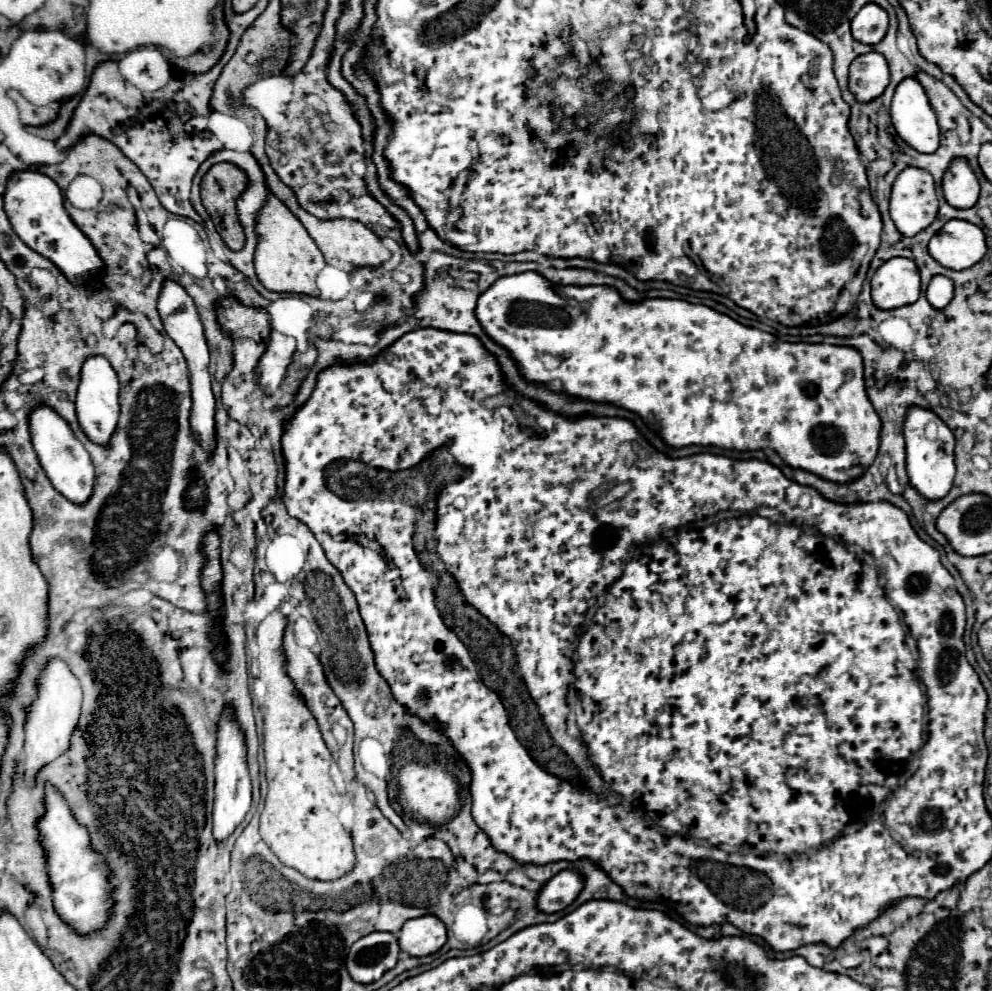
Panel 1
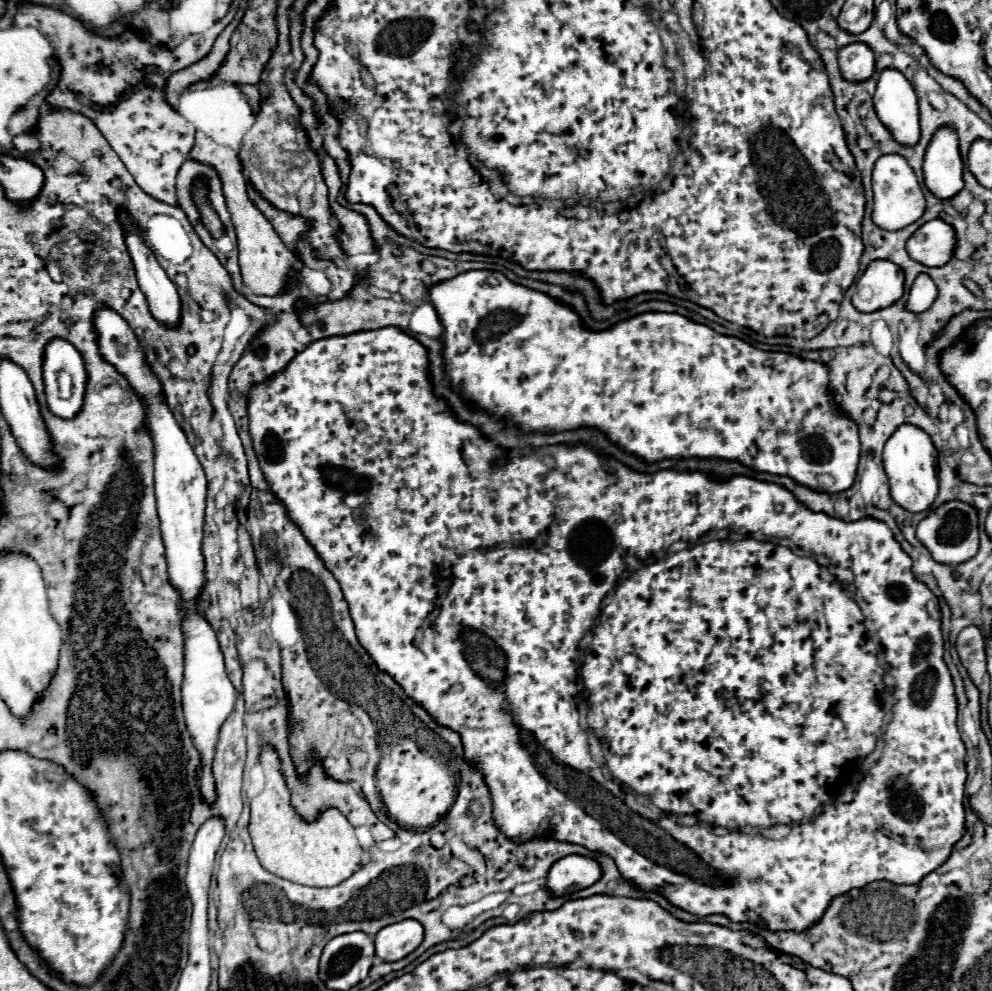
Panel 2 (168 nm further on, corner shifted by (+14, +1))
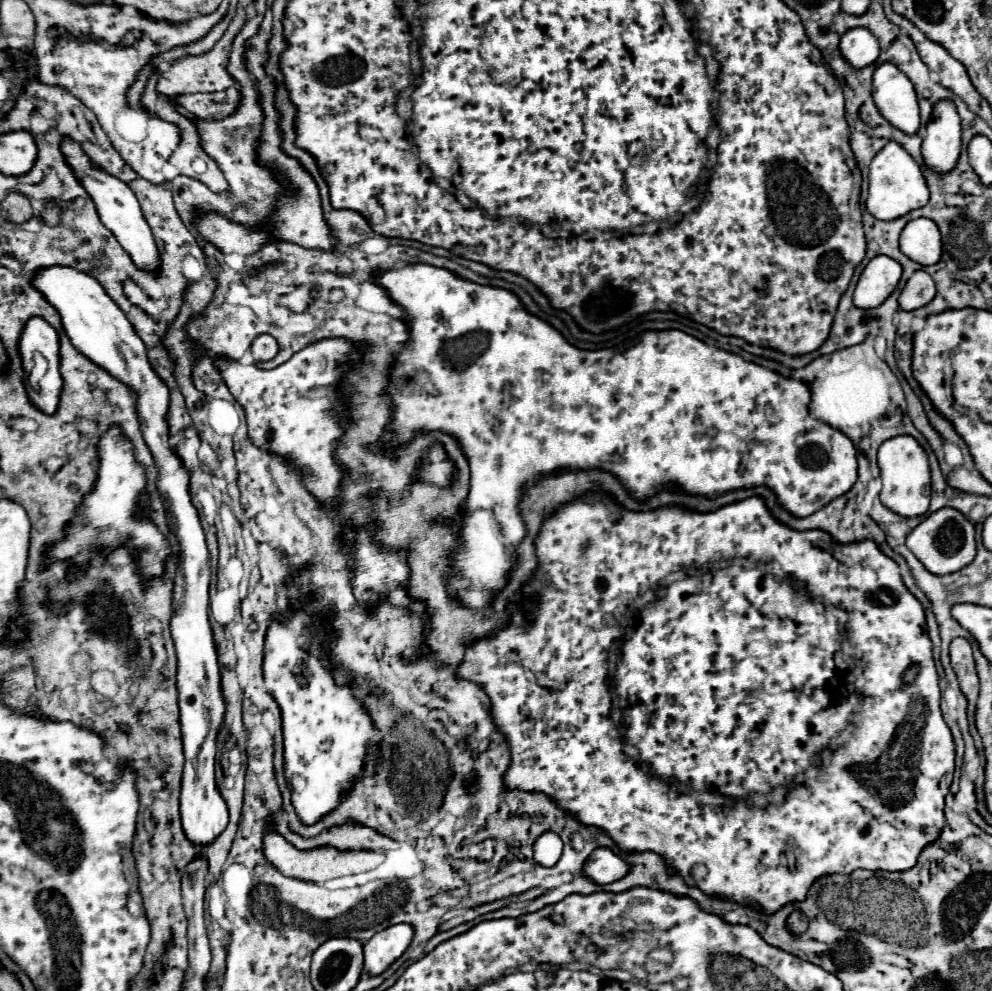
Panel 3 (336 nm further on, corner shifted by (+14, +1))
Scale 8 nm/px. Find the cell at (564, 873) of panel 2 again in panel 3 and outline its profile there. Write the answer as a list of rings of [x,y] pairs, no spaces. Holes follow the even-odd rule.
[[[596,848],[584,862],[584,876],[594,884],[610,884],[628,872],[628,864],[608,848]]]

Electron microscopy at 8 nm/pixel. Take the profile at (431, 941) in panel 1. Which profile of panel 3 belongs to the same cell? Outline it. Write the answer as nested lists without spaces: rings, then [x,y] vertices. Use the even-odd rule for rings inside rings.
[[[396,924],[374,934],[364,944],[364,966],[370,974],[382,974],[410,946],[414,930],[410,924]]]

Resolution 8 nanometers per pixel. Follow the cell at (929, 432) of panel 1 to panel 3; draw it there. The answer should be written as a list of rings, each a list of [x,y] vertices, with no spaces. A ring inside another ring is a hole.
[[[896,436],[886,440],[878,450],[878,466],[882,478],[880,500],[886,508],[900,516],[922,516],[930,506],[930,466],[928,454],[912,436]]]

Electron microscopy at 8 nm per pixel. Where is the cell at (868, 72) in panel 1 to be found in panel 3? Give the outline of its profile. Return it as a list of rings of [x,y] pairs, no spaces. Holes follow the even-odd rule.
[[[852,28],[840,38],[840,52],[856,70],[876,62],[880,54],[878,40],[866,28]]]

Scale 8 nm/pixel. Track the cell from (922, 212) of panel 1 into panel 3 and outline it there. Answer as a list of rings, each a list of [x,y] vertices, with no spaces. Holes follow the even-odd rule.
[[[888,142],[874,156],[868,178],[870,178],[870,192],[868,192],[866,208],[878,220],[896,220],[908,214],[910,210],[916,210],[928,204],[928,186],[922,176],[922,170],[898,142]]]

